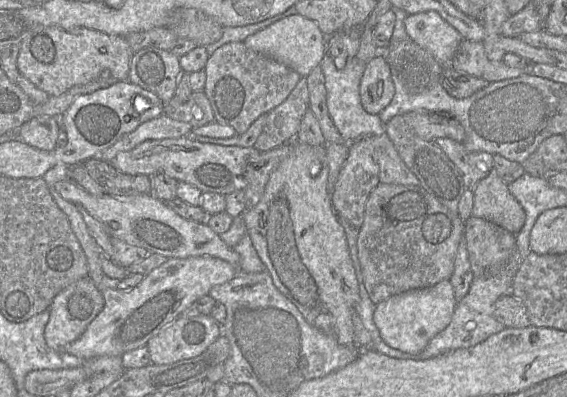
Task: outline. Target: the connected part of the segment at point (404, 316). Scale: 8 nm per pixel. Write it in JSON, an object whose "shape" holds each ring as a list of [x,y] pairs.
{"shape":[[[450,280],[434,286],[410,290],[393,295],[376,305],[373,320],[379,333],[390,347],[417,354],[423,351],[430,340],[451,322],[457,301]]]}

